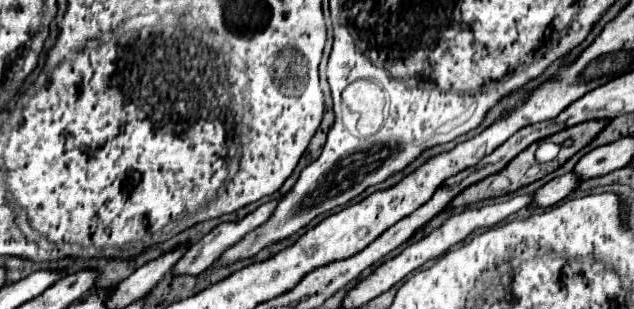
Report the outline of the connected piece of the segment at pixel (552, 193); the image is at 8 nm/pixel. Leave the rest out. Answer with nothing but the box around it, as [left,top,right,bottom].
[531,172,581,208]

